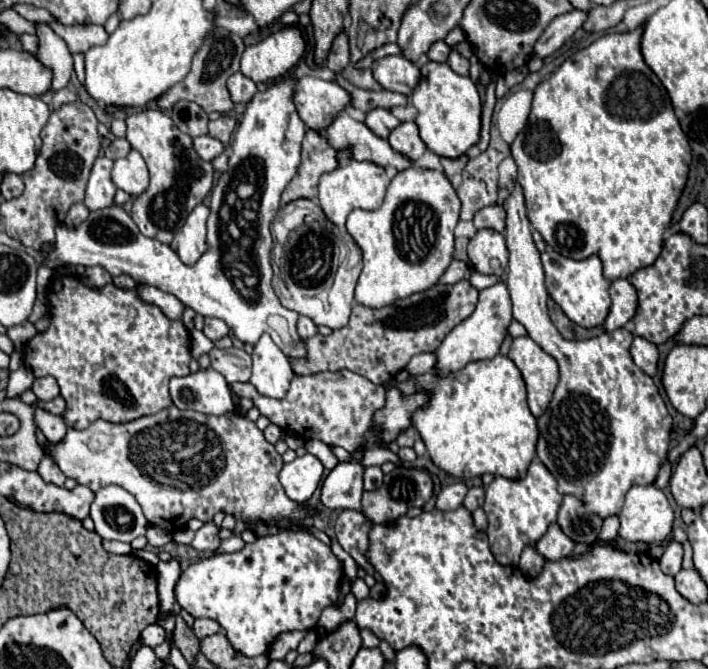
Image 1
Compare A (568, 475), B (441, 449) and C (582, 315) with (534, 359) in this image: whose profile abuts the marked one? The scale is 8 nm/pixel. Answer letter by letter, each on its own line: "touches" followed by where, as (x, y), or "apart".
A: touches (557, 366)
B: touches (524, 383)
C: apart

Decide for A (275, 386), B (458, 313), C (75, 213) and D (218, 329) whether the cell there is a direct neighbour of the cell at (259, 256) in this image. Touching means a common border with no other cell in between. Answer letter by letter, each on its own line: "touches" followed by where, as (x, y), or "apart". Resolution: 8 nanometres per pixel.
A: touches (274, 343)
B: touches (306, 352)
C: touches (77, 225)
D: touches (222, 321)

